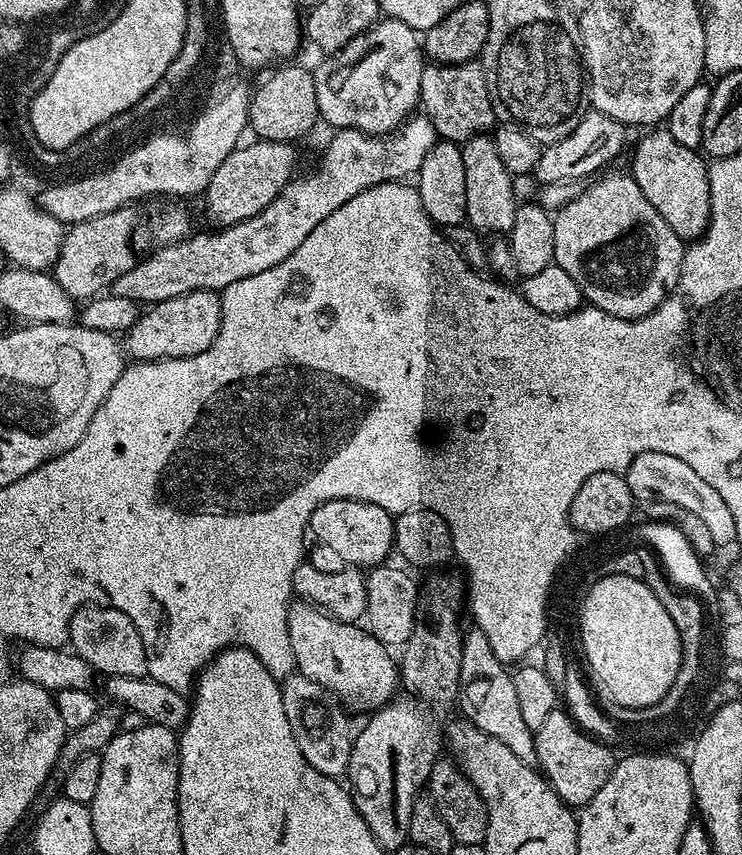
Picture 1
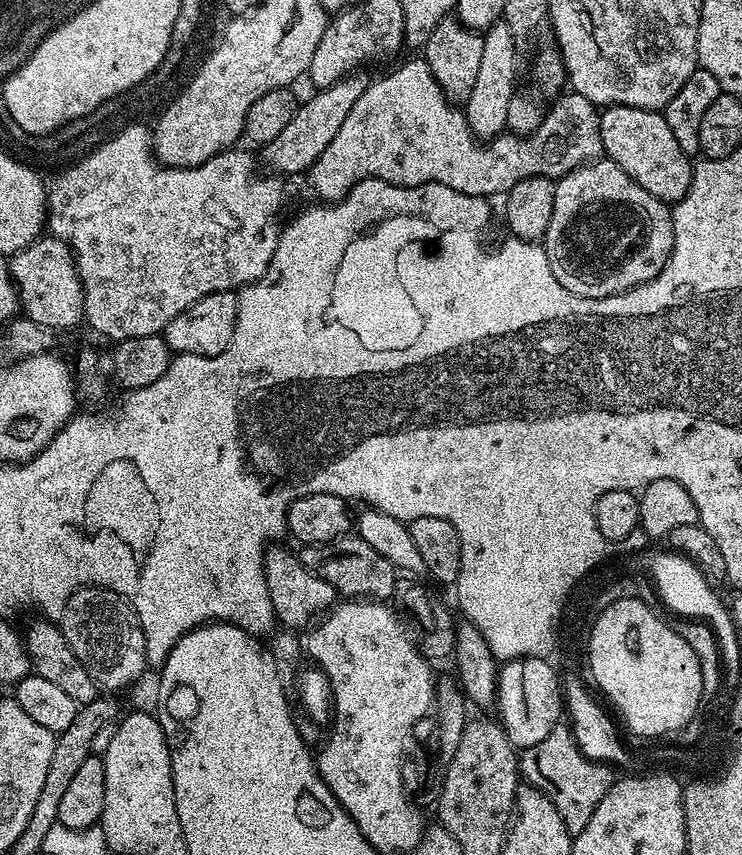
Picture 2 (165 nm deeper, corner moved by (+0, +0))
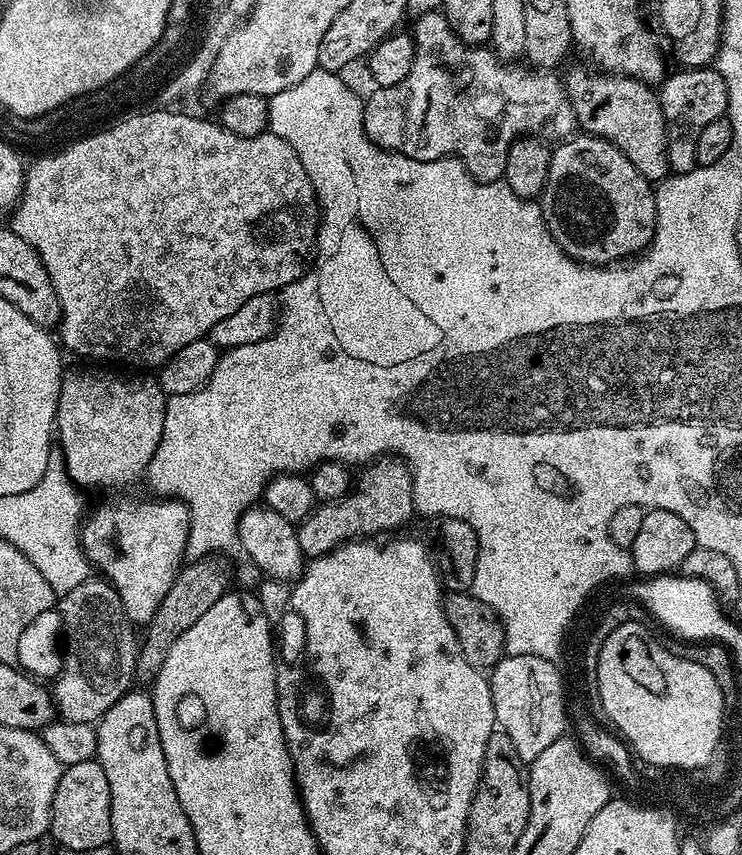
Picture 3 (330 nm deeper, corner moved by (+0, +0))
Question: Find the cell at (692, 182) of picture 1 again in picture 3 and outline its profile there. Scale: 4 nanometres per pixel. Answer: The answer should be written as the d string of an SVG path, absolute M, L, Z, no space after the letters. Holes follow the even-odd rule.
M576 68L569 76L566 76L566 87L568 89L569 100L572 103L574 114L576 115L576 123L589 136L597 136L603 140L609 140L614 146L618 146L618 150L622 150L622 154L626 154L626 158L630 158L630 162L634 166L634 170L638 170L638 174L642 174L649 182L659 182L669 175L668 159L666 158L666 122L664 115L660 109L659 95L649 85L642 83L640 80L635 80L629 76L614 76L611 74L595 74L591 76L588 72L583 72L582 69Z

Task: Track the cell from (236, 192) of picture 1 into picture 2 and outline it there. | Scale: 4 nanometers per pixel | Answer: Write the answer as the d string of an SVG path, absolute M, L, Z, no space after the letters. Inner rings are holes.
M355 72L349 76L344 76L334 86L319 89L305 103L303 101L297 107L293 118L290 118L289 125L282 130L282 134L278 134L274 138L274 142L263 145L263 167L276 174L281 174L280 172L307 173L314 161L329 146L331 139L338 134L339 127L342 126L343 119L350 114L350 109L354 106L354 102L358 102L358 98L368 88L370 78L364 74L366 73Z

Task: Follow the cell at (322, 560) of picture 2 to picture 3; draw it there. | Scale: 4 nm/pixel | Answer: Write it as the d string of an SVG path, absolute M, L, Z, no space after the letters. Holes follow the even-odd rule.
M381 456L363 465L359 472L347 496L321 503L305 520L299 521L296 537L305 557L324 556L351 541L357 535L356 523L360 520L360 511L364 511L364 528L368 534L400 528L414 516L412 472L399 456Z

